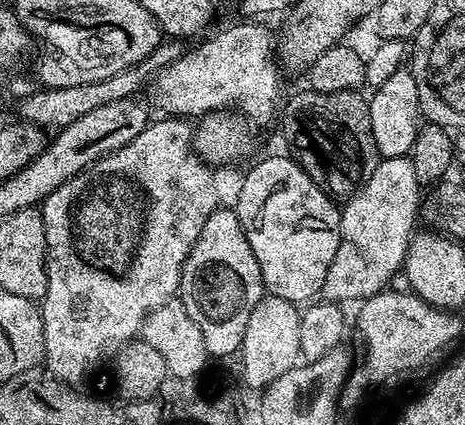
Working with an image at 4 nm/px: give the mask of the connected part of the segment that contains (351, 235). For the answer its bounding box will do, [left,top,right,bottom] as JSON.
[340,156,422,294]

